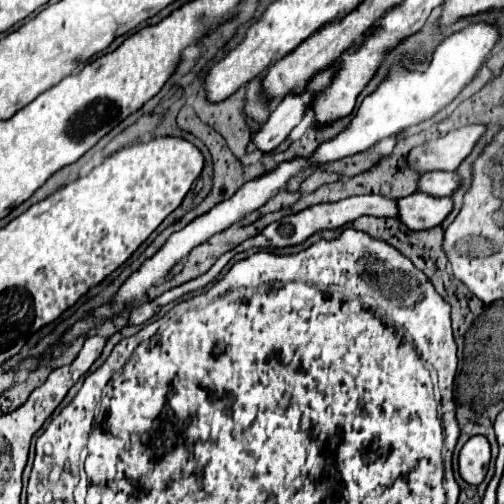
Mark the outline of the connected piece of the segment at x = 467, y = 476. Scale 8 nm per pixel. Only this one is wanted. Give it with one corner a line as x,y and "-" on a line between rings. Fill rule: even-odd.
471,436
459,452
459,474
469,484
479,484
489,466
491,446
485,436

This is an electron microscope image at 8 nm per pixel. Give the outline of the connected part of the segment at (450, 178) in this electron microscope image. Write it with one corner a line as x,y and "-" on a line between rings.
427,172
419,176
419,192
427,192
429,196
451,196
451,192
457,188
459,176
455,172

